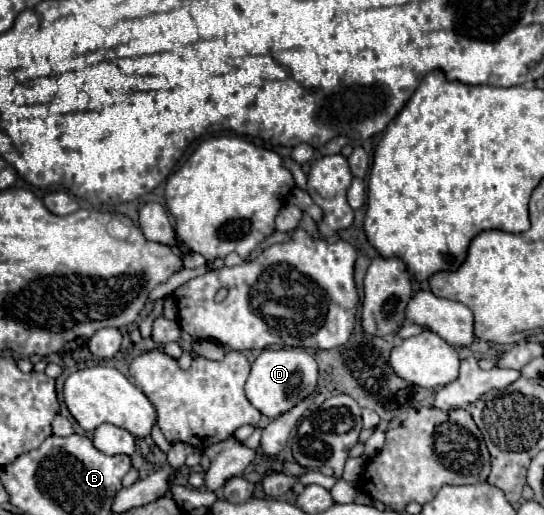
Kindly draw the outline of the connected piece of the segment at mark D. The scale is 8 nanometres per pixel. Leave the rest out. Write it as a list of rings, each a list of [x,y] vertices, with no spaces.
[[[302,347],[290,349],[264,349],[252,363],[250,377],[246,381],[248,401],[266,417],[278,417],[290,411],[296,403],[304,401],[316,391],[318,385],[318,365],[316,359]]]

